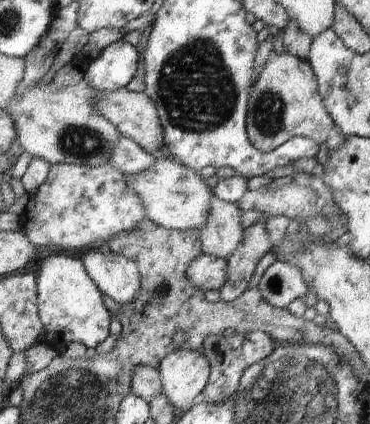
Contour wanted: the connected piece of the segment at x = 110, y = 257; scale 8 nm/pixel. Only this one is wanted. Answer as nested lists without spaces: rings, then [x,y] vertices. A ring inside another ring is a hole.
[[[104,247],[98,251],[96,248],[87,251],[80,260],[83,262],[87,275],[103,295],[108,295],[118,304],[128,304],[134,300],[140,286],[140,279],[138,265],[133,260],[127,259],[123,255],[117,255]]]

